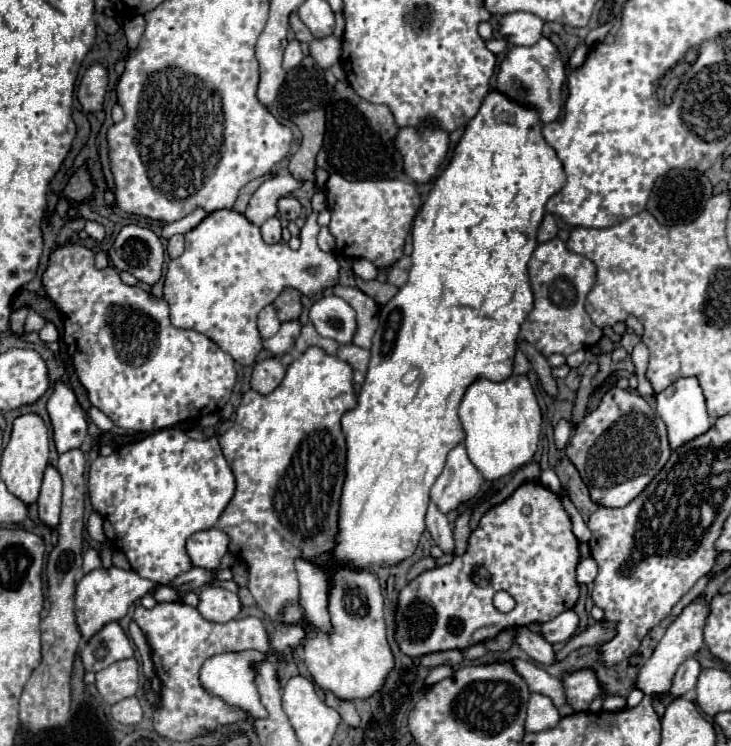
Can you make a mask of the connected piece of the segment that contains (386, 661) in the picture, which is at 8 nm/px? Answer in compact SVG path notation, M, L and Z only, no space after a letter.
M341 568L331 578L329 614L333 632L323 634L309 628L303 646L305 664L315 684L333 692L341 700L365 700L385 686L389 672L395 668L395 658L387 642L383 622L383 596L379 580L371 572L355 572Z

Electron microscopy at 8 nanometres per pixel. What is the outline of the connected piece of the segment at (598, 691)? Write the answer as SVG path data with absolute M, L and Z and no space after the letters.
M583 668L583 670L575 670L571 674L563 674L561 682L563 682L563 688L565 688L567 704L575 712L587 712L589 704L597 696L601 696L601 698L607 696L603 692L603 686L597 680L597 674L595 674L593 668Z

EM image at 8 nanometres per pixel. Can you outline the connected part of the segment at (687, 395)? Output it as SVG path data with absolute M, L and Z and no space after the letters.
M683 378L671 384L667 390L657 394L657 414L667 426L667 438L671 450L677 450L679 446L695 440L697 436L705 434L711 428L711 418L707 416L705 408L705 398L699 388L699 382L695 378Z

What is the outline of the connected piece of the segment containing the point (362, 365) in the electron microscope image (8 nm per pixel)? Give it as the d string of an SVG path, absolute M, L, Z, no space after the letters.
M351 344L351 346L341 346L339 352L337 352L337 356L353 366L355 382L357 384L363 384L365 374L367 374L367 364L369 364L369 350Z

